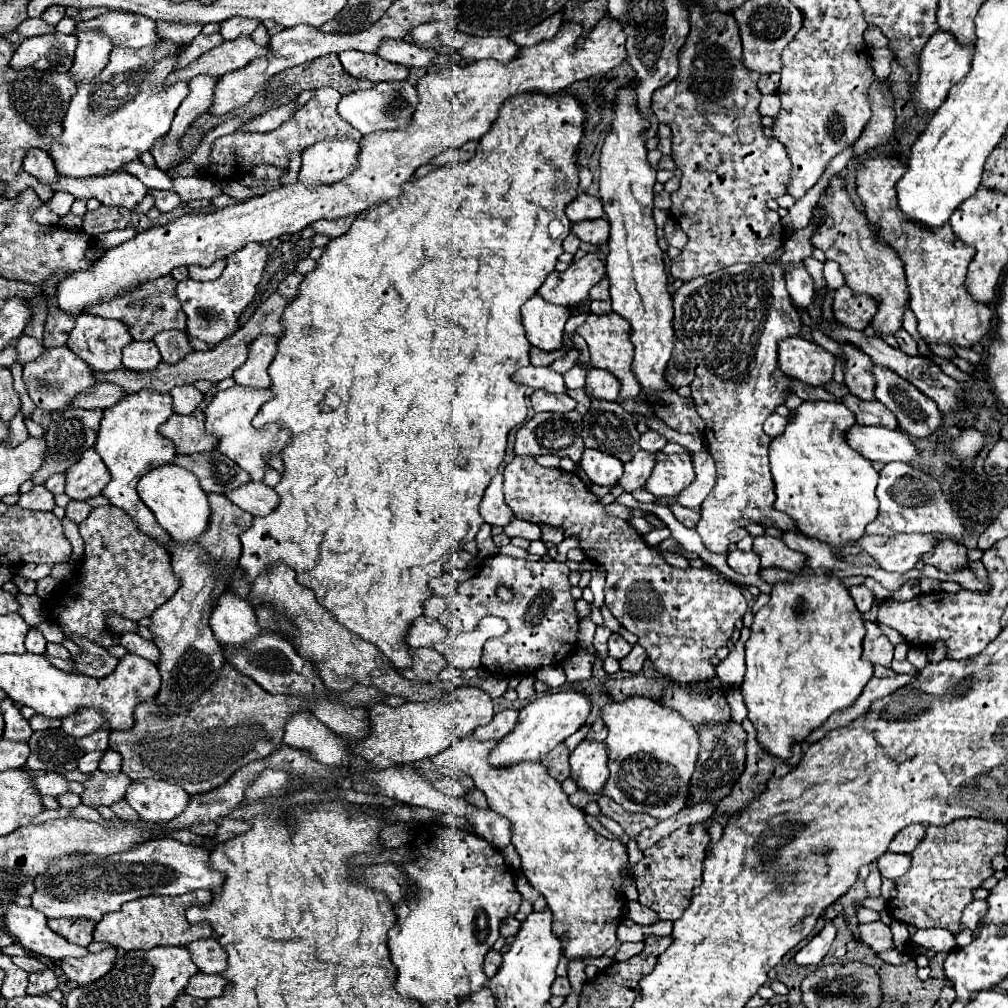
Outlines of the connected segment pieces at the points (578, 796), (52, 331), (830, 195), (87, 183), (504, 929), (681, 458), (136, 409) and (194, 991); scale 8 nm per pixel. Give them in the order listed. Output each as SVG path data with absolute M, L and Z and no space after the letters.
M577 790L574 794L569 796L569 801L571 804L574 804L574 806L580 806L580 808L584 809L588 803L598 801L600 797L601 794L594 796L586 792L582 792L582 790Z
M52 308L44 326L44 346L64 346L68 332L74 328L74 320L74 314L66 314L58 308Z
M840 176L830 182L830 186L826 188L826 194L822 196L822 202L824 202L824 208L828 210L828 216L820 222L816 234L812 236L812 244L824 250L828 260L834 260L840 264L840 270L846 278L846 286L850 286L854 294L866 294L870 298L876 298L878 314L870 322L870 326L876 328L876 336L896 334L902 328L904 310L910 304L902 260L890 246L880 244L876 240L876 234L874 234L876 226L872 226L866 220L866 216L854 208Z
M112 172L94 178L60 178L56 190L70 192L74 198L98 198L104 206L126 208L130 212L144 200L148 188L140 180L126 172Z
M514 916L502 920L502 924L500 924L500 934L502 934L504 938L508 938L510 934L516 934L518 930L520 930L520 922L518 922Z
M656 454L656 466L644 484L654 496L676 496L694 480L692 458L686 454Z
M140 390L136 394L128 394L116 406L104 410L102 426L98 430L98 438L96 438L96 446L94 446L112 476L112 480L102 490L102 496L112 506L124 508L124 512L128 512L128 516L134 520L138 530L144 532L146 536L150 536L154 542L166 546L166 550L172 546L172 538L166 534L164 528L160 528L154 514L142 504L142 500L136 492L136 484L152 468L170 464L174 460L174 456L176 456L174 444L158 434L158 426L164 424L170 416L172 416L170 394L158 394L152 390Z
M198 972L190 978L188 986L186 986L186 994L190 996L196 996L196 998L204 998L204 1000L210 1000L214 996L220 996L222 994L222 988L224 988L226 980L222 976L212 976L212 974L204 974L204 972Z

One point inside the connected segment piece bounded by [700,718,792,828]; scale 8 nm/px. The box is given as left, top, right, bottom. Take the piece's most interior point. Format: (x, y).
(760, 766)

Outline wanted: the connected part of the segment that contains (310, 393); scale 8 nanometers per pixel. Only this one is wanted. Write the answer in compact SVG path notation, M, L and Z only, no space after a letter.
M564 92L552 96L520 94L516 98L508 98L492 130L480 138L474 158L454 166L440 166L424 178L410 180L404 184L398 198L364 210L344 236L328 242L326 252L318 260L318 268L306 274L296 300L284 310L282 324L286 330L278 340L278 352L268 368L274 398L260 408L252 422L254 428L278 422L292 432L288 446L282 450L282 480L274 486L280 496L280 504L268 516L256 516L252 526L240 534L242 556L238 564L248 582L252 582L256 576L270 570L270 564L284 562L296 572L298 584L310 588L318 602L346 628L350 628L350 632L356 632L362 640L376 644L400 672L412 666L404 634L410 630L412 622L424 614L424 600L432 596L428 582L432 576L442 576L446 558L458 546L472 542L484 524L478 504L488 482L504 460L508 432L514 426L520 426L528 414L524 394L526 388L512 382L512 374L530 364L530 342L524 336L520 308L532 294L538 292L544 278L554 270L558 256L564 252L562 242L570 234L570 220L564 214L564 208L578 196L578 168L574 154L584 132L584 118L580 102Z

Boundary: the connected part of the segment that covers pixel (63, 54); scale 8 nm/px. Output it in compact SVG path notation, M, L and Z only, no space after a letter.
M52 32L44 36L32 36L24 40L12 60L12 68L36 68L36 70L54 70L54 72L68 72L74 62L78 40L74 34Z

